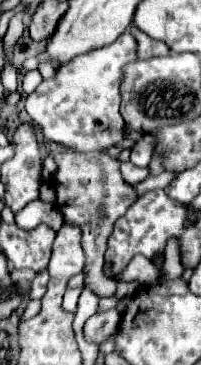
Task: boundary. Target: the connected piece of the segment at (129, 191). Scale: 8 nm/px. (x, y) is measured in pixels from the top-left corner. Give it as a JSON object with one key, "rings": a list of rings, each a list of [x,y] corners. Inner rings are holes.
{"rings":[[[61,152],[61,154],[49,154],[55,158],[59,170],[55,174],[53,186],[57,192],[57,208],[61,210],[63,218],[67,222],[73,222],[81,226],[83,230],[83,250],[87,254],[87,278],[85,284],[93,288],[99,296],[111,296],[115,292],[117,282],[105,278],[103,274],[103,256],[105,256],[105,246],[107,238],[113,230],[113,224],[119,216],[125,214],[133,202],[137,202],[139,194],[133,186],[129,186],[119,170],[119,160],[111,158],[109,154],[103,152],[89,152],[89,154],[77,154],[77,152]]]}

